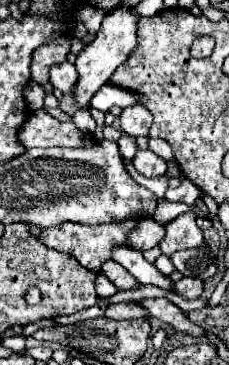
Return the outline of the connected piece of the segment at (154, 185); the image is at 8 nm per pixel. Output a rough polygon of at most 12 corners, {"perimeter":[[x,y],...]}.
{"perimeter":[[127,158],[123,166],[137,184],[151,190],[155,196],[163,196],[169,188],[169,174],[157,178],[145,178],[133,168]]}

